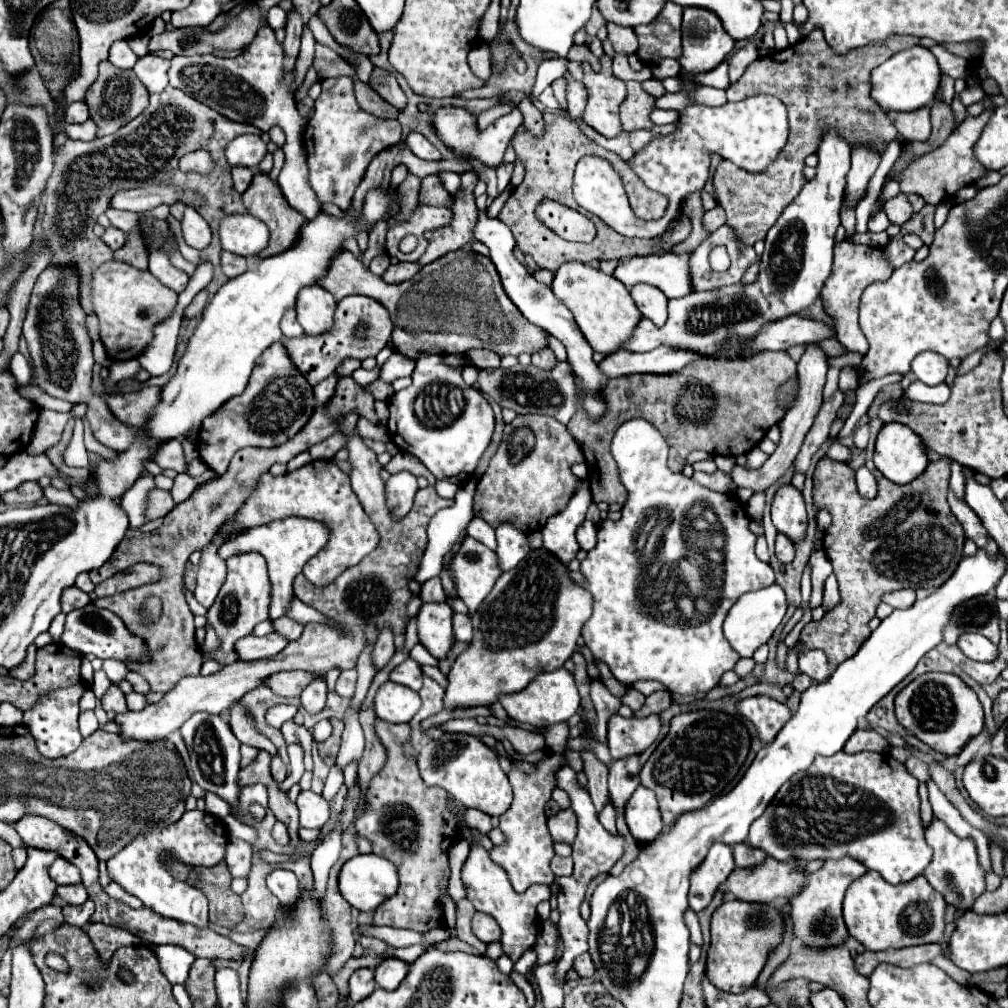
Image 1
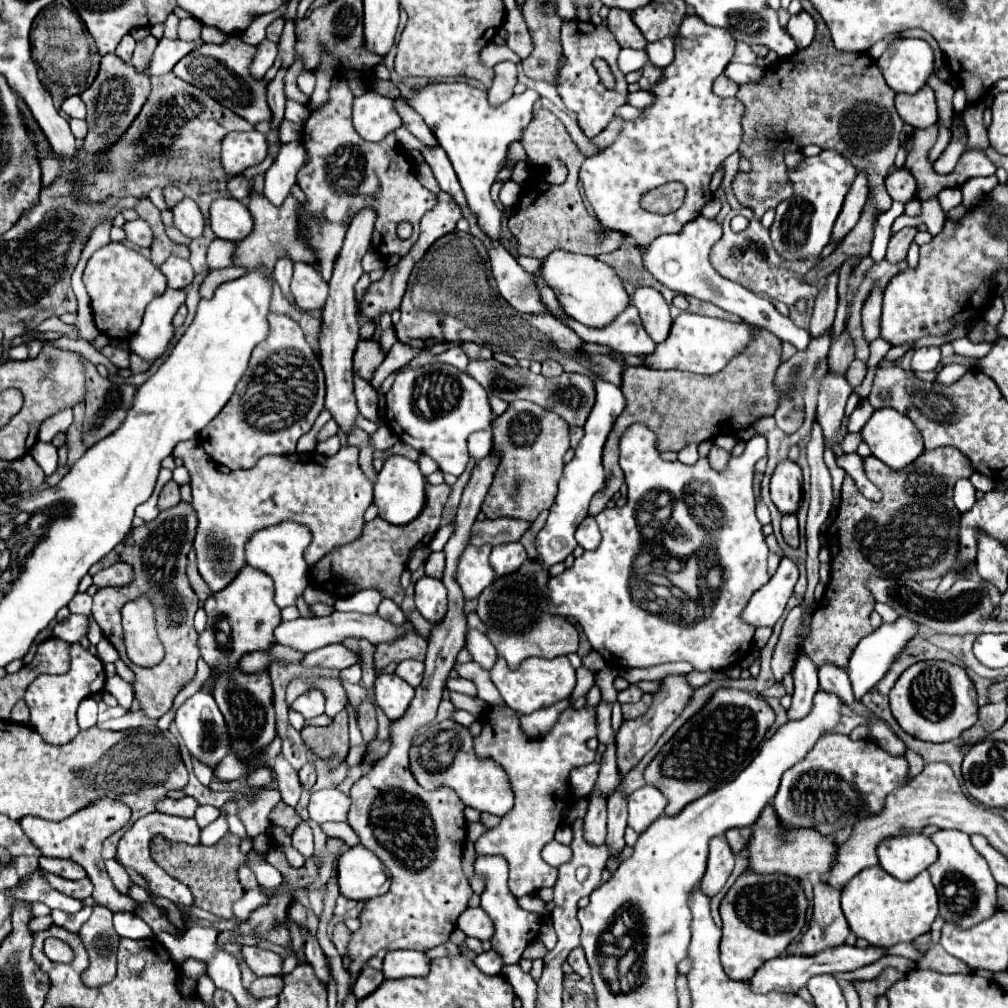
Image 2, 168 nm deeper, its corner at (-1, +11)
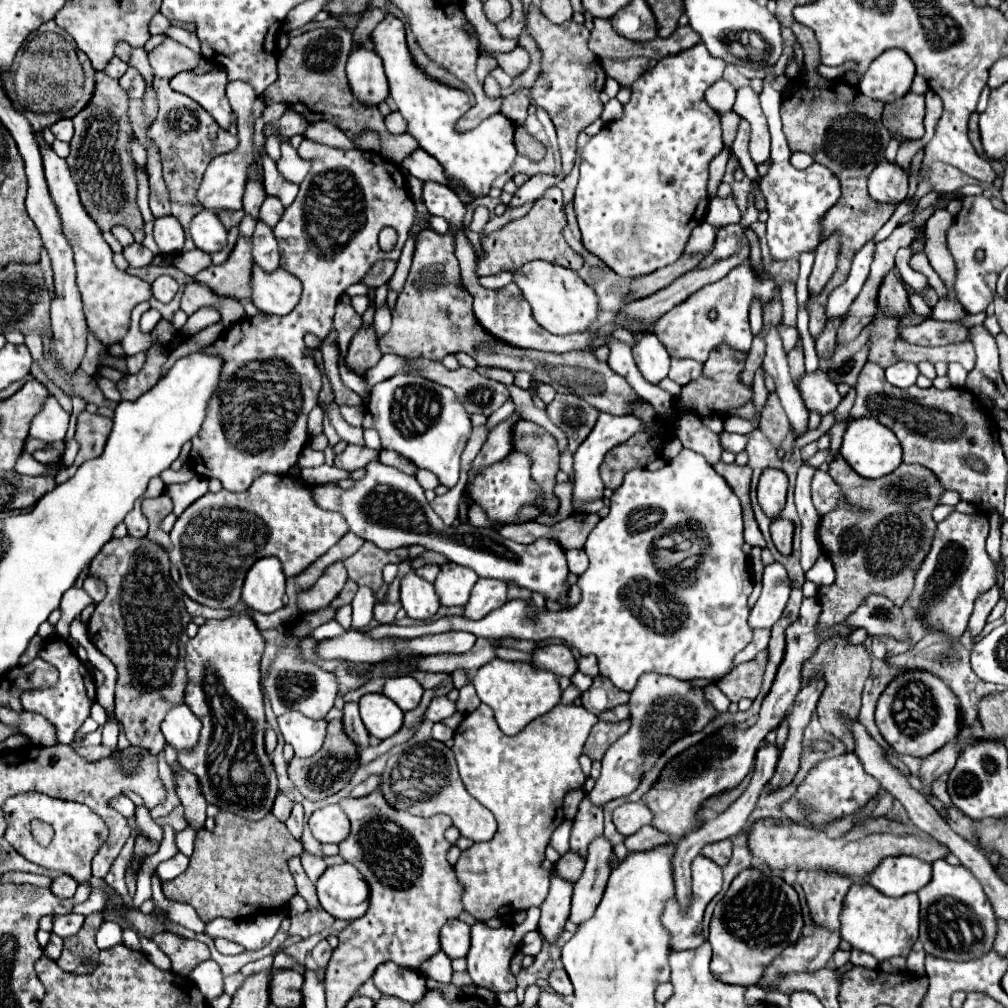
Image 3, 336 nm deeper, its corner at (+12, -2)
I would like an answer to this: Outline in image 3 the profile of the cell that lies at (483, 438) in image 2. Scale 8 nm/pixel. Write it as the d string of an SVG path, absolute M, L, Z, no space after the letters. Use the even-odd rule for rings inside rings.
M508 400L508 404L504 404L500 410L496 410L496 412L488 418L486 428L488 428L488 430L492 430L492 428L494 428L494 426L498 426L502 420L508 420L512 414L514 414L514 404L512 404L512 400Z

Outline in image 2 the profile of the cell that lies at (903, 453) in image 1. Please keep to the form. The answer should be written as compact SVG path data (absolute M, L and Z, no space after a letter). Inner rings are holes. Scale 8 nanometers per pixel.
M877 409L861 429L871 455L893 469L913 463L925 449L923 439L909 417L893 409Z

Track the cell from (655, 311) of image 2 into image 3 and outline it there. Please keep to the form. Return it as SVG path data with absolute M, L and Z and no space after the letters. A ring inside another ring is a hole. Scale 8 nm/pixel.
M644 328L640 330L638 340L632 346L632 352L640 372L650 384L658 384L668 374L670 356L664 344L658 340L658 336L652 334L650 330L644 330Z

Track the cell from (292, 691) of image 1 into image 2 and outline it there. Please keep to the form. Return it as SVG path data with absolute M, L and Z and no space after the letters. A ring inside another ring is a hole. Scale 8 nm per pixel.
M331 645L331 647L323 647L323 649L317 649L317 651L309 653L309 655L305 655L303 663L343 671L343 669L359 663L359 657L357 657L355 651L347 649L345 645Z

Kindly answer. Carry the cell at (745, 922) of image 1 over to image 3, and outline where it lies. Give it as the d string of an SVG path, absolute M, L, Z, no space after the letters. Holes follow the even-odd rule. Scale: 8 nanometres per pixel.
M742 870L716 904L710 920L708 942L712 944L712 974L726 984L756 984L772 960L800 938L802 926L798 894L790 884L768 870Z

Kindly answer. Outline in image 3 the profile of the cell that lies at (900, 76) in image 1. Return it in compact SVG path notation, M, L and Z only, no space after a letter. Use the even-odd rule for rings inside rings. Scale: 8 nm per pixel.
M888 50L868 66L858 90L874 100L896 102L910 90L914 74L912 58L904 50Z

